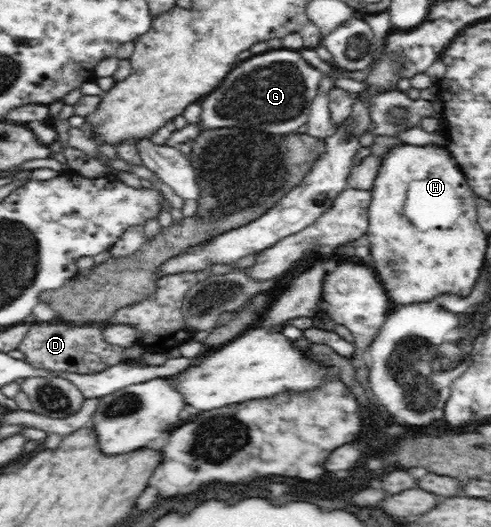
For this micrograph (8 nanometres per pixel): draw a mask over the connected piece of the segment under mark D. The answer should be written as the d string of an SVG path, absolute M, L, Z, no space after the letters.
M34 322L29 326L31 326L29 333L25 335L25 339L21 341L17 349L24 353L25 361L36 369L91 375L91 373L100 373L125 361L124 347L109 344L103 338L103 329L95 324L73 325L63 322Z

